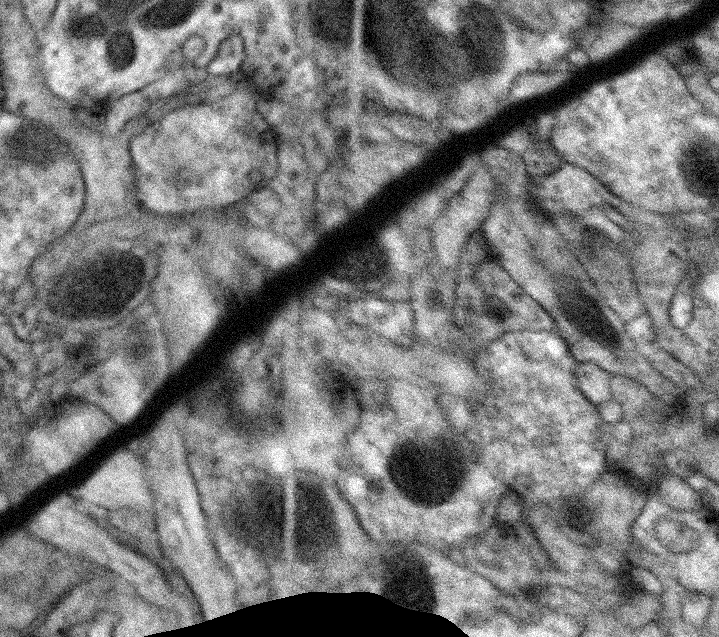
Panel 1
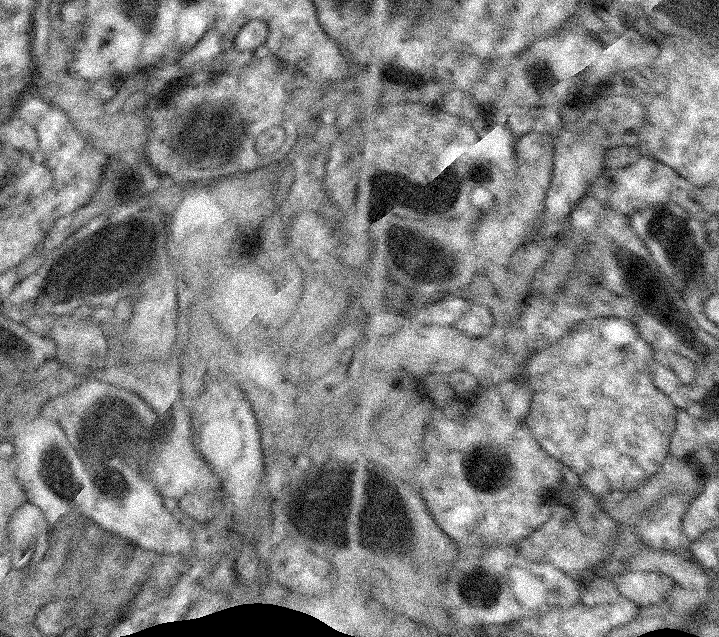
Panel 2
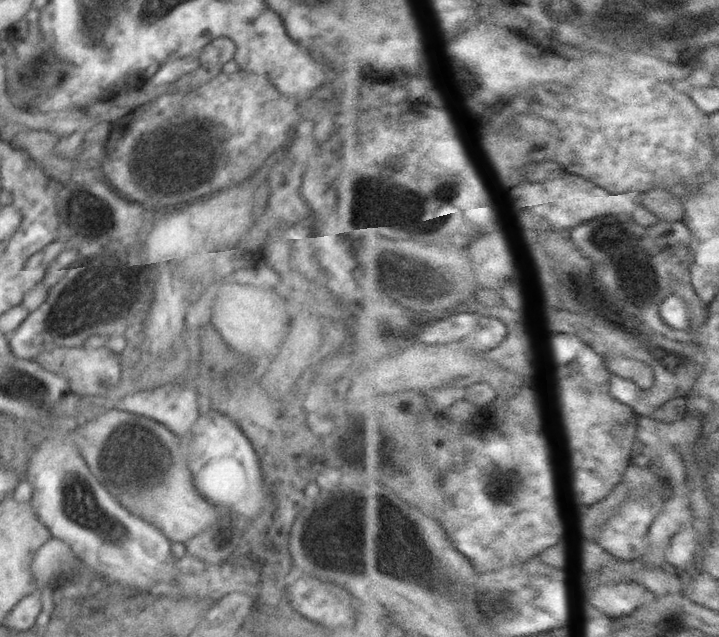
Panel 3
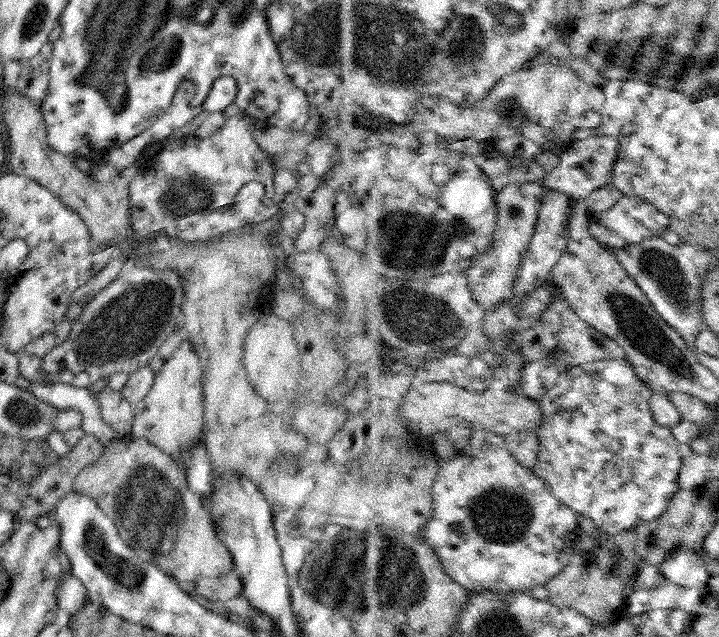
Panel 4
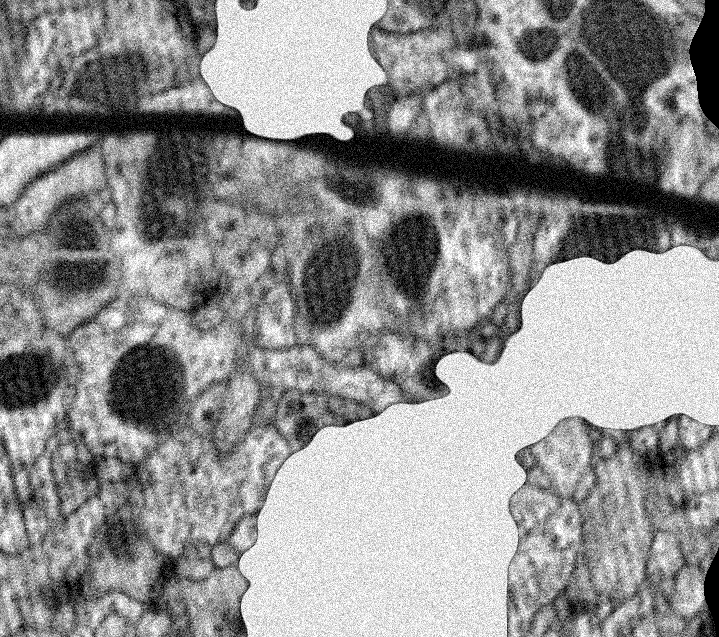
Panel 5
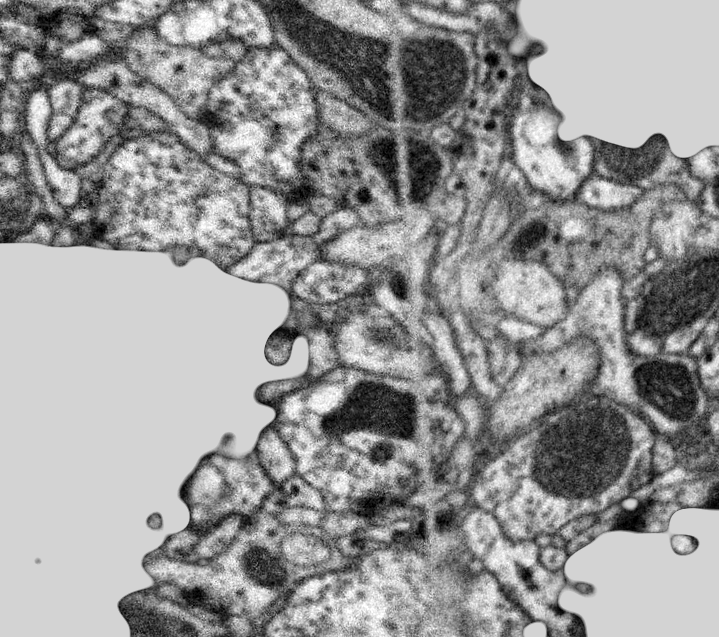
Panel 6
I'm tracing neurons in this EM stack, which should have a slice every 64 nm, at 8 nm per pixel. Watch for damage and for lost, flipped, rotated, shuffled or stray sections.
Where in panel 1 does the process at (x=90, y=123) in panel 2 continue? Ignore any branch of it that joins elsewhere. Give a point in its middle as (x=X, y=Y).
(x=106, y=162)

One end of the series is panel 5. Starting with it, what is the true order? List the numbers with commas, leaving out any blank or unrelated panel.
5, 1, 4, 2, 3, 6

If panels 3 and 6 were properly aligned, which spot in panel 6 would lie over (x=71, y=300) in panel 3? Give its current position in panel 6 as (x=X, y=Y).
(x=700, y=294)

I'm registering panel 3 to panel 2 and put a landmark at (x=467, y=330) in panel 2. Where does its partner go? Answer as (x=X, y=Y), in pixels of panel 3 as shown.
(x=479, y=342)

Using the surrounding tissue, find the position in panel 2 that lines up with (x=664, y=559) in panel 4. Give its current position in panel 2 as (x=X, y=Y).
(x=648, y=520)

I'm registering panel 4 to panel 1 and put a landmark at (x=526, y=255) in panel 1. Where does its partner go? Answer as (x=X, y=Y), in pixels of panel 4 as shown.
(x=589, y=291)

